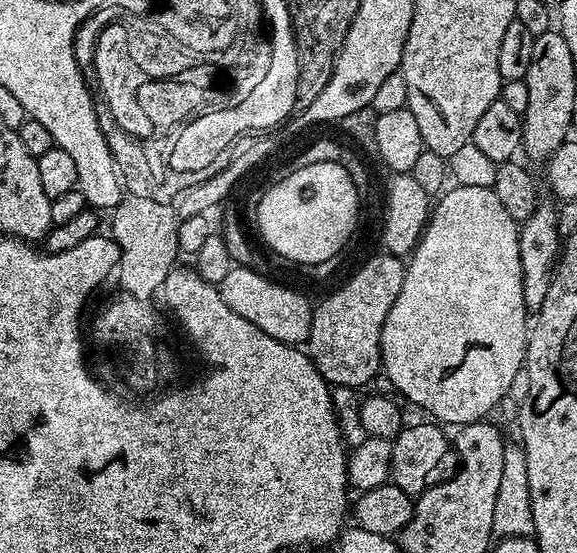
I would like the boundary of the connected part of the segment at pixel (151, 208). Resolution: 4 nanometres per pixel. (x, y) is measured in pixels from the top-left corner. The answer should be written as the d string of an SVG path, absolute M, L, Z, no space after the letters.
M127 194L115 206L111 217L114 245L121 250L121 260L117 262L120 289L140 300L151 300L153 294L156 295L162 289L166 276L176 265L181 252L176 209L170 203Z

